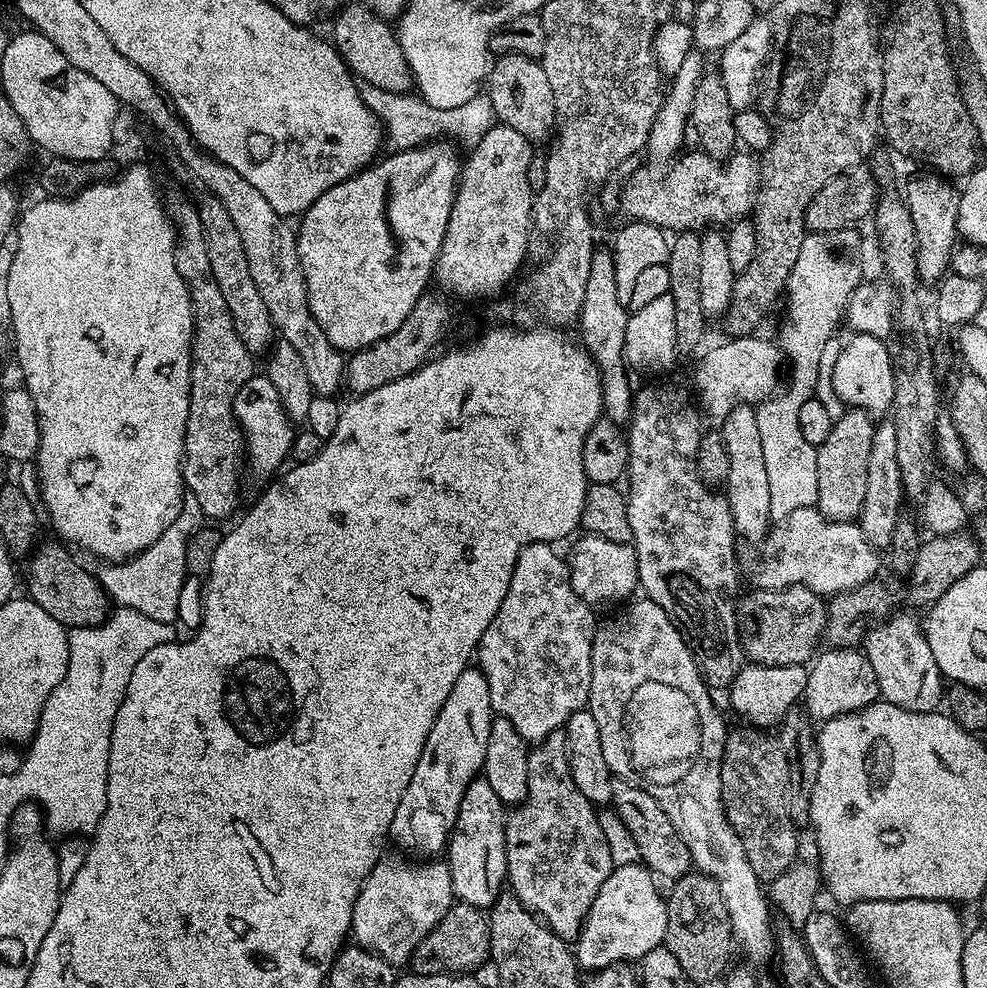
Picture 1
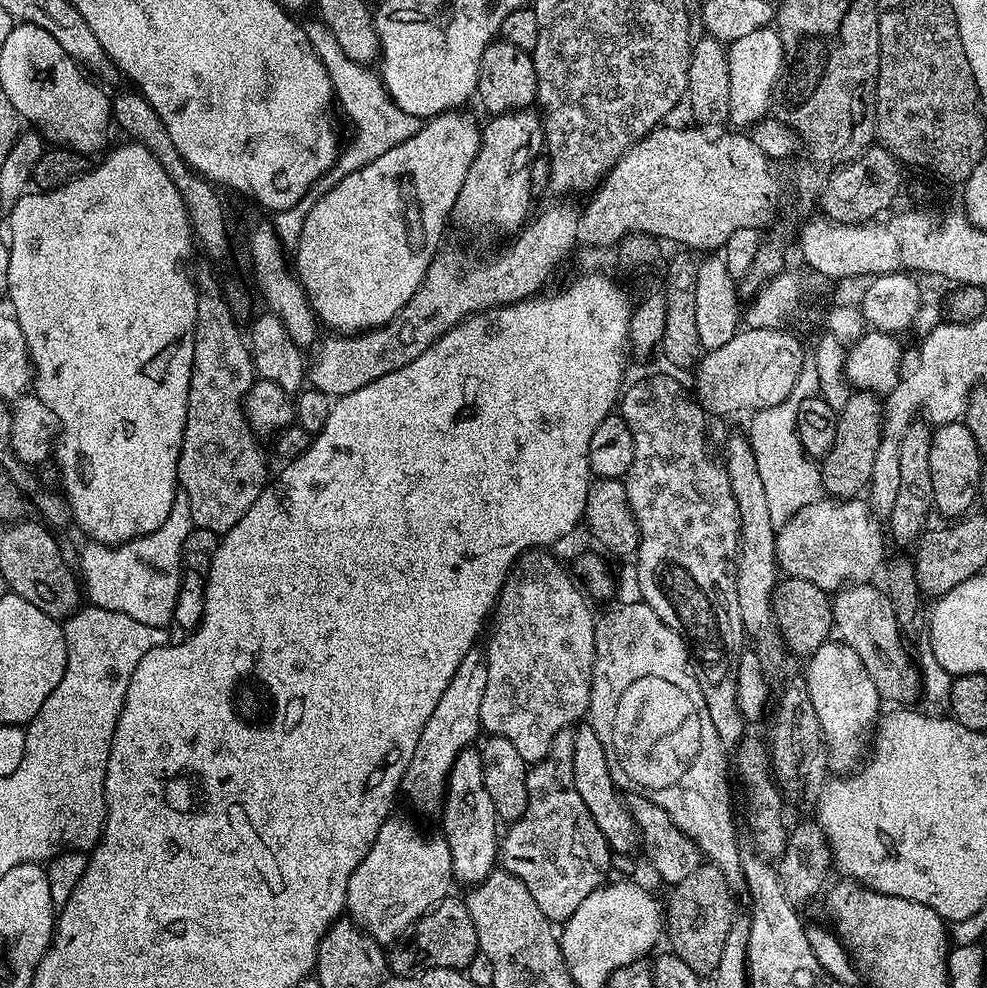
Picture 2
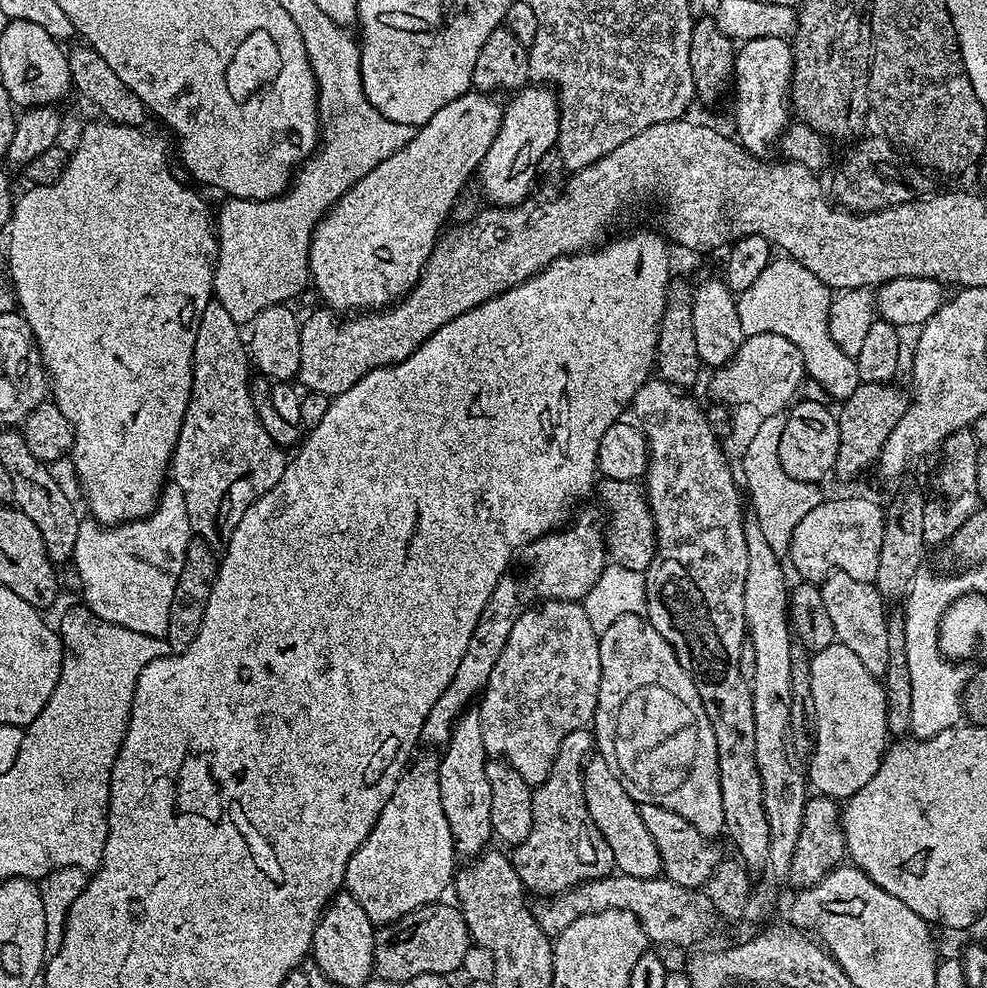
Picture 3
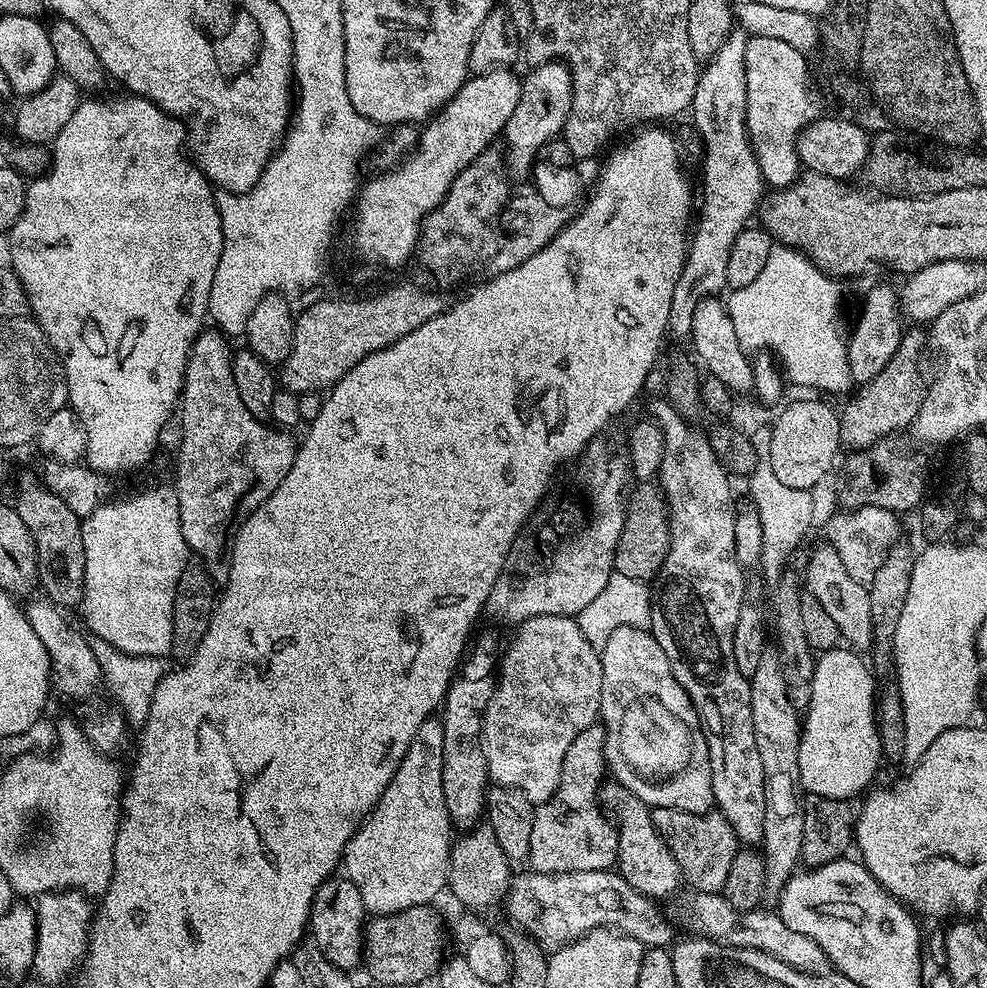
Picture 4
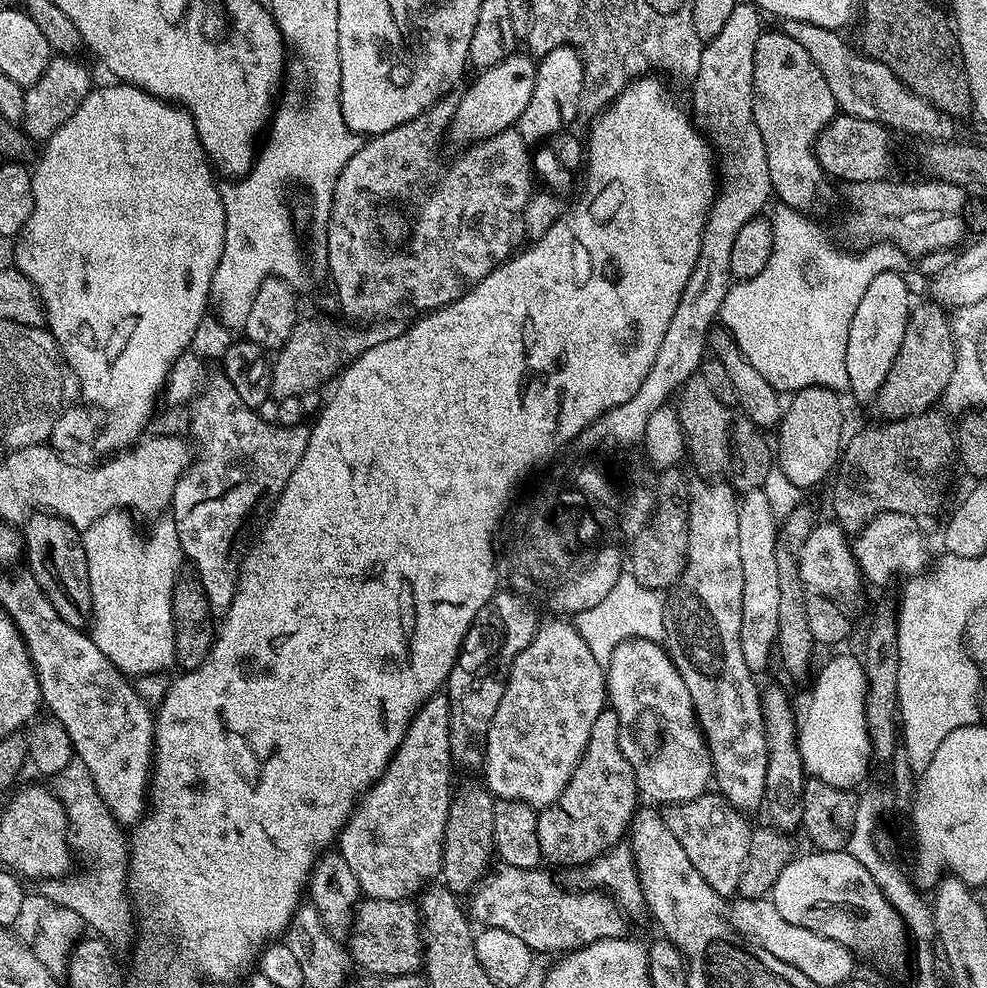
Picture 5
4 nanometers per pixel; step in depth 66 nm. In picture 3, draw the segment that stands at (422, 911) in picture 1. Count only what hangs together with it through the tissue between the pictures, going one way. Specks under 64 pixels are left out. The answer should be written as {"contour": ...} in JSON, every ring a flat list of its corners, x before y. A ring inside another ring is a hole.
{"contour":[[434,755,420,756,409,763,401,776,398,786,394,786,394,794,390,794,390,802,382,806,382,814,378,814,378,822,362,846,354,850,350,862,346,862,344,888,366,910,373,925,393,924,398,918,418,910,423,904,435,904,441,899,444,891,449,891,458,867,458,857,454,838,450,834,450,822,446,822,446,814,442,814,442,794,440,793,440,761]]}

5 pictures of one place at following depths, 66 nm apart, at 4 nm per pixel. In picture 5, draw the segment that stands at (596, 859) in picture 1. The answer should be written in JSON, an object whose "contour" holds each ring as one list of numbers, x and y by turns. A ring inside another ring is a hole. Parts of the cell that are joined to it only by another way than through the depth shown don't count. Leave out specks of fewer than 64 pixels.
{"contour":[[606,706,594,721,594,730,590,730,586,750,574,774,570,774,570,782,551,806,539,809,538,842,545,861,583,866,625,837,638,807,638,789,634,770,620,749,619,730,618,714]]}

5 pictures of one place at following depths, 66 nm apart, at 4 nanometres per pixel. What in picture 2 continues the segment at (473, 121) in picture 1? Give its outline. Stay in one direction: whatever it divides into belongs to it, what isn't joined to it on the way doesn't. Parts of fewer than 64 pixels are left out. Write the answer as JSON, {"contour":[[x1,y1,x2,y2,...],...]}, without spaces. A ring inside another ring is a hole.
{"contour":[[322,22,315,23,305,23,304,32,330,74,334,100,339,111,341,108,345,118,352,123,352,137,341,147,340,155,336,157,336,165,328,171,327,179,335,182,346,174,354,174,354,170,362,170,362,166,374,162,374,158,382,158,386,150,406,142,406,138,410,138,420,128,422,120,421,117,406,114,406,110,399,108,388,97,388,92,380,83,377,73,371,67,346,58,332,31]]}

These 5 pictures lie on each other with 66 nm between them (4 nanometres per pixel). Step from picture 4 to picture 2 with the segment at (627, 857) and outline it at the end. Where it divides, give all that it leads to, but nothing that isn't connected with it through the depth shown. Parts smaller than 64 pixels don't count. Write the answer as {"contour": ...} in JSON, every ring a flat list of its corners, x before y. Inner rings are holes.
{"contour":[[591,726,577,727,574,734,574,790,578,790,582,802,586,802,586,810,590,810,598,830,602,830,613,853,632,852,635,848,637,851,641,843,640,831,636,829,634,818,628,812,621,789,616,787,610,774,610,766,606,766,606,750,602,750,602,742]]}

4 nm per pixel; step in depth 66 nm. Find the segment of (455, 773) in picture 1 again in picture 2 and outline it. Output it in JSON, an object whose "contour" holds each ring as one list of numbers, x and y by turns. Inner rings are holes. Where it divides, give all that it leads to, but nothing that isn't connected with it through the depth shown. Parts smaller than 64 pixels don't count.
{"contour":[[472,647,466,658,458,662,458,670,442,694,442,702,434,706,434,714,430,714,426,726,422,726,422,738,418,738,418,746,414,746,414,758,406,770,402,785,403,795,408,795,420,812,432,812,435,808,437,811,441,807,454,762,477,743,476,735,481,735,480,707,482,694,486,694,487,665,485,653,481,649,479,652,479,647]]}

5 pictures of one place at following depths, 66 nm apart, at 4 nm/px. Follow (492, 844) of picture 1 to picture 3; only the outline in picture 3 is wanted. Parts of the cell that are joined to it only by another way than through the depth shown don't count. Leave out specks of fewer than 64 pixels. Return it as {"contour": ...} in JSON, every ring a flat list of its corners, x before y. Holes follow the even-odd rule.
{"contour":[[465,711,456,719,442,752,444,756,439,757,442,814,446,814,446,822,450,822,450,834,454,838,457,857,475,858,485,851,487,844,484,843,493,839,490,822,490,782,486,778,486,766,490,757,482,742,479,711]]}

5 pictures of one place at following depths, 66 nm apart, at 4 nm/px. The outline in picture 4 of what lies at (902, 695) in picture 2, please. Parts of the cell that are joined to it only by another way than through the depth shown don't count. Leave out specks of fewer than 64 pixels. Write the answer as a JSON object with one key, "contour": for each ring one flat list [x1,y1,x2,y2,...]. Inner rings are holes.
{"contour":[[824,542,821,548,812,552,808,560,808,580,806,576,807,595,818,598,822,602,822,610,834,618,840,635,853,649,868,650,872,646,872,622,870,620,870,591,862,582,853,578,850,570,842,562,842,558,831,543]]}

